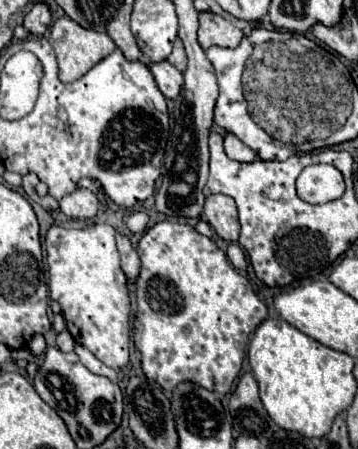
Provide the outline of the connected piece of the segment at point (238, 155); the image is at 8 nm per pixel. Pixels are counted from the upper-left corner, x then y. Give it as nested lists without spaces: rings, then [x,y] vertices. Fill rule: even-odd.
[[[227,132],[223,136],[223,144],[225,144],[225,154],[231,160],[239,160],[239,162],[253,162],[255,160],[255,152],[249,146],[245,146],[241,140],[237,140],[237,136]]]

